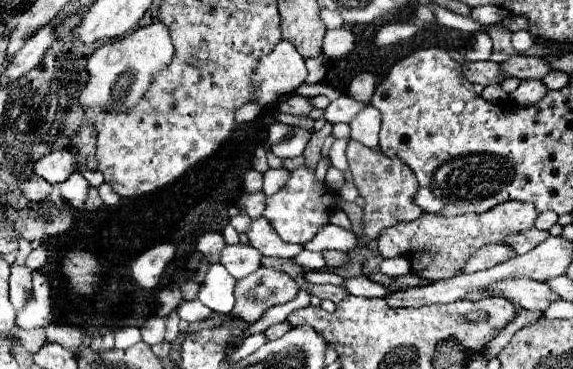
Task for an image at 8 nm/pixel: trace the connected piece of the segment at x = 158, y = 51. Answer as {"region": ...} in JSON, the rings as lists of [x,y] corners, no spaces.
{"region":[[[153,22],[109,44],[101,44],[87,60],[89,82],[79,92],[79,102],[85,108],[101,104],[105,110],[135,106],[135,102],[147,92],[147,86],[151,84],[151,74],[157,74],[159,70],[163,70],[163,66],[171,64],[171,58],[173,42],[161,22]]]}

